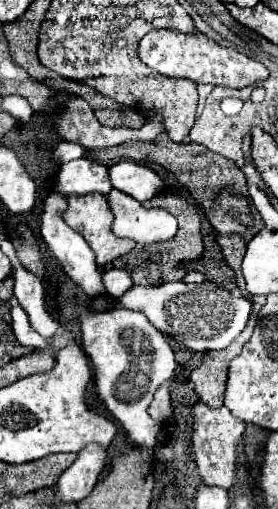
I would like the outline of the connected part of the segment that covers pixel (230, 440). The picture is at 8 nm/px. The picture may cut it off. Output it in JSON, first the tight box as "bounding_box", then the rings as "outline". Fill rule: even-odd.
{"bounding_box":[191,403,245,489],"outline":[[[195,403],[191,407],[193,413],[193,455],[199,467],[199,473],[207,485],[221,485],[229,489],[235,483],[235,445],[245,431],[245,423],[229,413],[227,407],[207,407],[205,403]]]}

